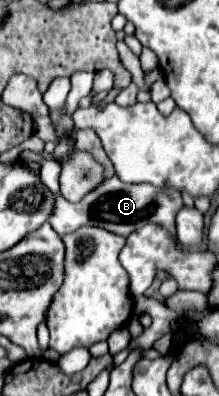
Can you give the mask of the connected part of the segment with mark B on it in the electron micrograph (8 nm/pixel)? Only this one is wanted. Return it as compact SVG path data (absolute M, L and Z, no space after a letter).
M111 176L109 180L105 180L105 184L101 184L101 188L89 192L89 196L85 196L81 202L71 204L61 196L57 196L57 212L53 212L49 222L59 236L69 234L83 224L101 226L119 236L129 236L133 230L145 224L157 224L165 228L169 236L177 236L175 216L181 208L183 208L183 200L179 192L165 192L165 188L153 188L151 184L125 184L117 176Z

